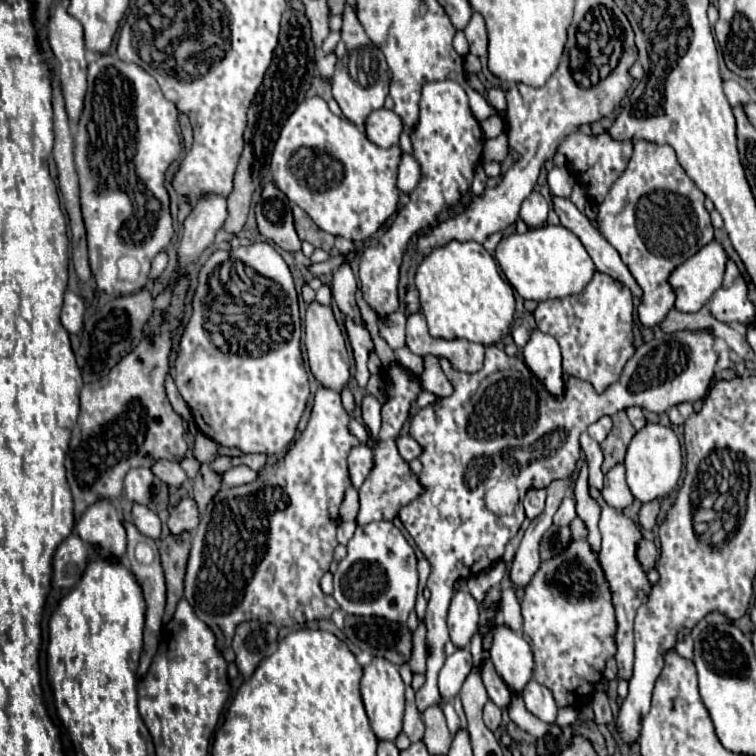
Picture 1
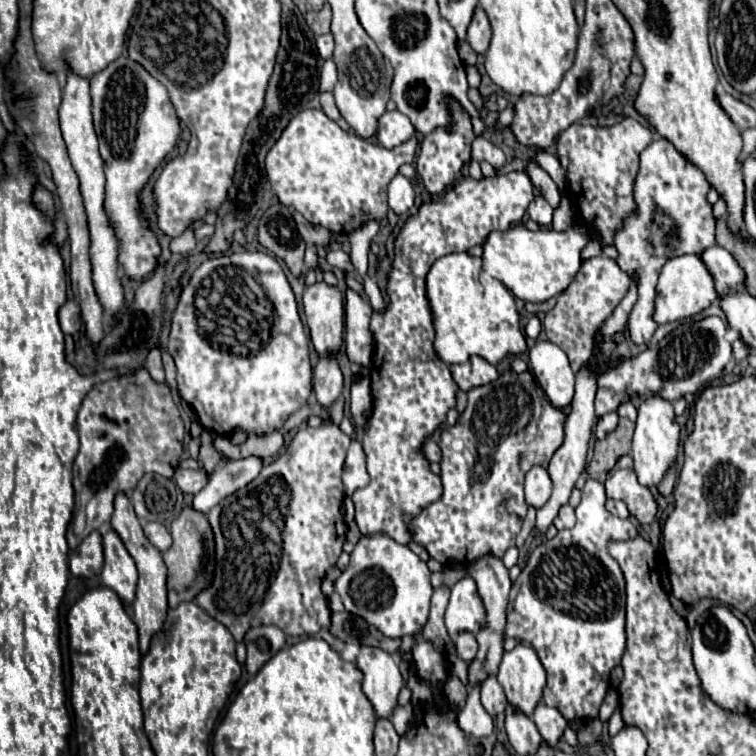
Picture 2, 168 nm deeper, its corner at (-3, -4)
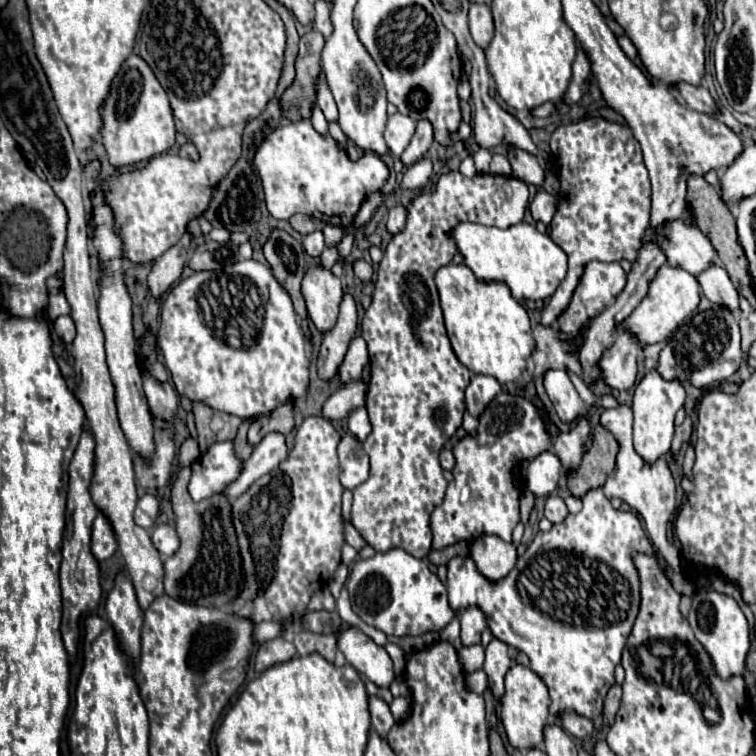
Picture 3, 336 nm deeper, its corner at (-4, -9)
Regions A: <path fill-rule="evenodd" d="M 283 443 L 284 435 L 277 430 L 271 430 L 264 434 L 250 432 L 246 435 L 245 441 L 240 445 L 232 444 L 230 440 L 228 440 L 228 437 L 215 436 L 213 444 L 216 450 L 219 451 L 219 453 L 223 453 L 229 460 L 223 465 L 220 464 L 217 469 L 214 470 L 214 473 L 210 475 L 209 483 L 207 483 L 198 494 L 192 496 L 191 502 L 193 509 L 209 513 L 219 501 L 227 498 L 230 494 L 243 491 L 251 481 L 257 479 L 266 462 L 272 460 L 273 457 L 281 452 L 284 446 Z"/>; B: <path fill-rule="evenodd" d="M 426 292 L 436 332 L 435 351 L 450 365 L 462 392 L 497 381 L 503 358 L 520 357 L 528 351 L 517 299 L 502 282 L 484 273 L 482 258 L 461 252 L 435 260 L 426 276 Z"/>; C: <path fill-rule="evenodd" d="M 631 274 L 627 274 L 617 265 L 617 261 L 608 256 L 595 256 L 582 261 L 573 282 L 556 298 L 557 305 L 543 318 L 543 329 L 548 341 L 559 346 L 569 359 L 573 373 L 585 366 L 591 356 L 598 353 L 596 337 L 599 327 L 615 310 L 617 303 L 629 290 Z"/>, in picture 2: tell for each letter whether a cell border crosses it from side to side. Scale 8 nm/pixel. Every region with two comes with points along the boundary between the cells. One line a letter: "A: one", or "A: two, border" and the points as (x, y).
A: two, border (229, 459), (256, 454), (265, 462)
B: two, border (450, 365), (453, 363), (463, 363), (472, 355), (477, 355), (498, 367)
C: one

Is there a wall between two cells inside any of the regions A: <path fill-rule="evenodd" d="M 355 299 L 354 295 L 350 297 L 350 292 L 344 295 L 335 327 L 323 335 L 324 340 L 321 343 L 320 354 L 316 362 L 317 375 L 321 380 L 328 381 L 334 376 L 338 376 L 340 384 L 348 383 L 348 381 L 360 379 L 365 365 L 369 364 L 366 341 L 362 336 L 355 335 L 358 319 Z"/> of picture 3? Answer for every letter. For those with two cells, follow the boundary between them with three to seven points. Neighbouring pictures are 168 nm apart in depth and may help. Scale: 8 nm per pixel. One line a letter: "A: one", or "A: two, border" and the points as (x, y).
A: two, border (355, 335), (348, 343), (343, 360), (338, 367), (337, 375)

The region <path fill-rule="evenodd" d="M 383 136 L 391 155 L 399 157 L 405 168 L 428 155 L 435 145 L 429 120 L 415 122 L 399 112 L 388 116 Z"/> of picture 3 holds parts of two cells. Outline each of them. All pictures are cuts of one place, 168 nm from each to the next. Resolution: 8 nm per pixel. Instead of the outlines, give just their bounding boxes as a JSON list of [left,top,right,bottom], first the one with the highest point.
[[383,112,417,158],[399,120,435,168]]

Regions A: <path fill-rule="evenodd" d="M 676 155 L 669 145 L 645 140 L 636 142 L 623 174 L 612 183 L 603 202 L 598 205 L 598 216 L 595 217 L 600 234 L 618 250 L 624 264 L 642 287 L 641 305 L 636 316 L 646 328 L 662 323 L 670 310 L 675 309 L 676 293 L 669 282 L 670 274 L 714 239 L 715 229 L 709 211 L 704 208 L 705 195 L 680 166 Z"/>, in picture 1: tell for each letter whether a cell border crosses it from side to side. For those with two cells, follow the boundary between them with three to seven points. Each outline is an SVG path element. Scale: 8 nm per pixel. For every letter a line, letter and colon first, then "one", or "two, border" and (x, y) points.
A: one

